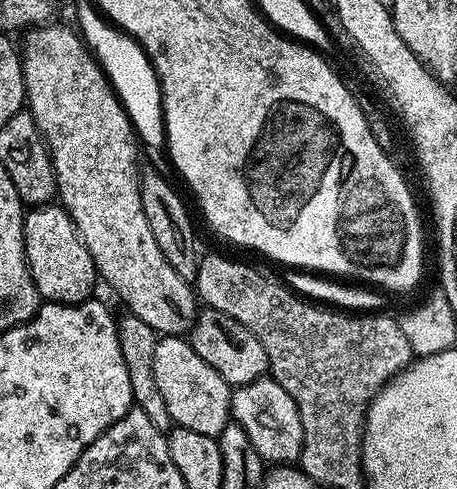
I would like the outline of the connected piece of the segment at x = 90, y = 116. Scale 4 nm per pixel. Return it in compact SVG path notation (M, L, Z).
M52 22L30 29L26 33L27 49L21 52L25 108L35 119L39 133L47 144L47 151L51 153L58 203L71 215L79 237L93 258L98 279L102 283L104 280L123 299L127 307L124 309L130 315L141 318L141 322L153 326L157 334L183 336L190 333L195 324L195 318L201 311L200 301L189 281L181 278L181 274L165 262L165 254L161 254L161 246L157 246L157 238L153 238L153 230L141 206L141 144L135 128L90 48L80 33L71 28Z

